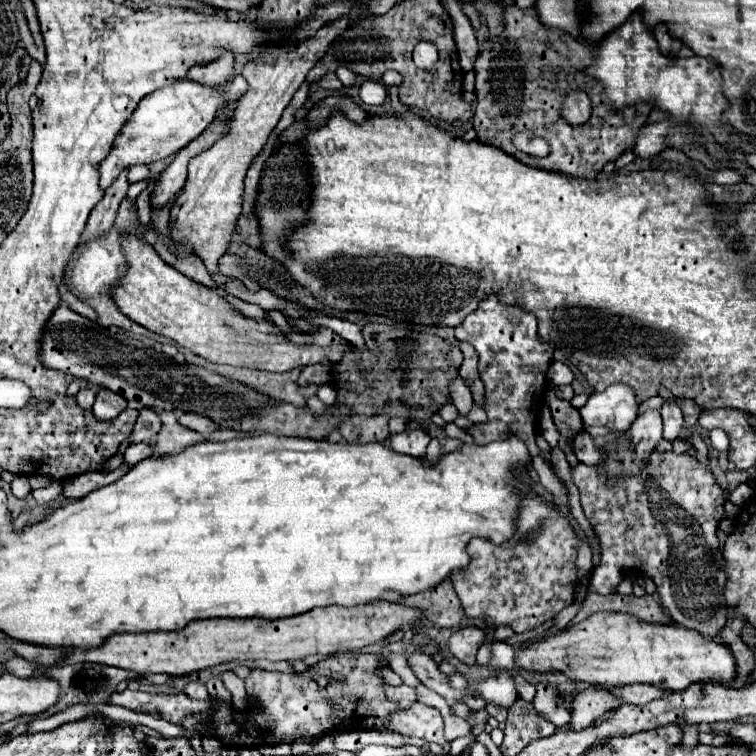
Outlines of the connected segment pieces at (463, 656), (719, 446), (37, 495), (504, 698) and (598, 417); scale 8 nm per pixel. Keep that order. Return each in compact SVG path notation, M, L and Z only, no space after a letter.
M468 626L468 628L460 628L458 632L454 632L450 636L448 648L460 662L464 662L466 666L474 666L476 664L476 652L484 644L484 640L486 640L486 634L482 628L478 628L478 626L470 628Z
M720 428L712 430L712 432L710 432L710 444L712 444L712 448L716 448L718 452L728 450L728 434L726 434L724 430L720 430Z
M52 482L52 484L48 484L46 488L32 490L32 496L34 496L36 502L40 502L40 504L48 504L48 502L52 502L52 500L60 494L60 490L62 490L62 484Z
M502 670L498 678L490 676L490 678L482 680L480 684L476 684L476 688L480 690L480 696L486 702L494 702L504 708L510 708L518 700L514 678L510 678L510 674L506 670Z
M612 384L604 392L594 392L588 402L578 410L582 416L582 430L590 436L606 436L610 432L626 432L638 416L638 402L632 388L624 384Z

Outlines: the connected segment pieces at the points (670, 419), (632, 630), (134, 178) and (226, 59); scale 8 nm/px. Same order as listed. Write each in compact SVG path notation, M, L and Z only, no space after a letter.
M666 402L662 406L662 420L664 420L664 438L666 440L676 440L680 430L682 430L682 412L680 412L680 406L676 402Z
M596 612L584 622L574 624L558 634L550 634L536 644L524 646L516 652L516 664L528 672L558 670L570 680L602 686L628 686L628 684L654 684L670 692L686 690L694 682L724 682L732 684L734 656L716 642L704 640L696 630L682 626L648 624L632 614L622 612Z
M132 166L132 168L128 170L128 182L130 182L130 184L132 184L132 182L140 182L140 180L150 182L150 170L148 170L148 166Z
M222 52L222 56L206 66L196 66L188 72L188 78L204 84L204 86L224 86L228 80L232 80L234 74L234 56L230 52Z

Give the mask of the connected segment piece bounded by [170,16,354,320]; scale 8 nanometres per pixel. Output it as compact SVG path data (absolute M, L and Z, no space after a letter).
M344 16L332 24L326 24L312 38L304 42L296 42L296 44L282 42L282 44L260 48L260 56L242 68L242 76L248 80L248 92L238 100L238 108L234 114L234 122L230 124L230 132L224 138L220 138L210 150L190 160L186 186L178 194L170 210L172 240L176 240L178 246L188 246L192 252L196 252L196 256L202 258L211 277L218 284L221 295L244 315L255 320L266 318L264 310L258 305L244 302L224 291L223 287L228 276L218 272L218 260L220 256L226 254L234 228L236 228L236 220L242 212L246 170L250 162L254 160L254 156L266 144L270 132L278 124L292 96L296 94L300 84L306 80L306 74L324 56L332 40L336 40L336 36L344 32L344 28L352 22L354 22L352 18Z

